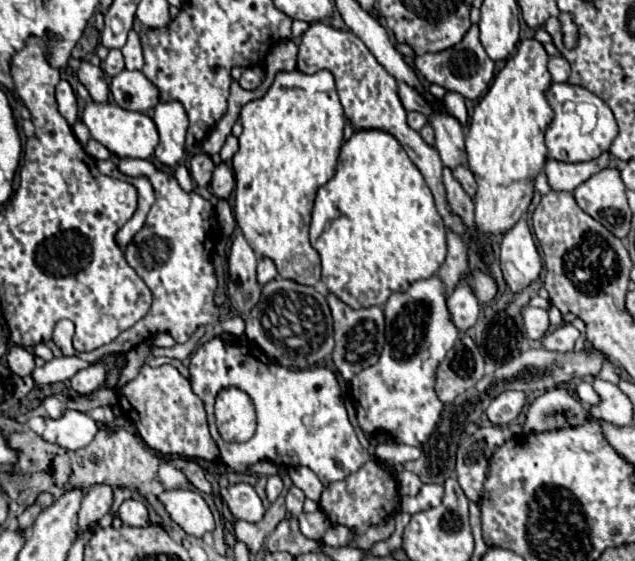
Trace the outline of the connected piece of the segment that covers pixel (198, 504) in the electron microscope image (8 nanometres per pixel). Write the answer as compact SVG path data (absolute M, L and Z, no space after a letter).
M163 490L159 502L165 506L171 520L191 536L203 536L215 526L209 506L201 494L193 490Z

